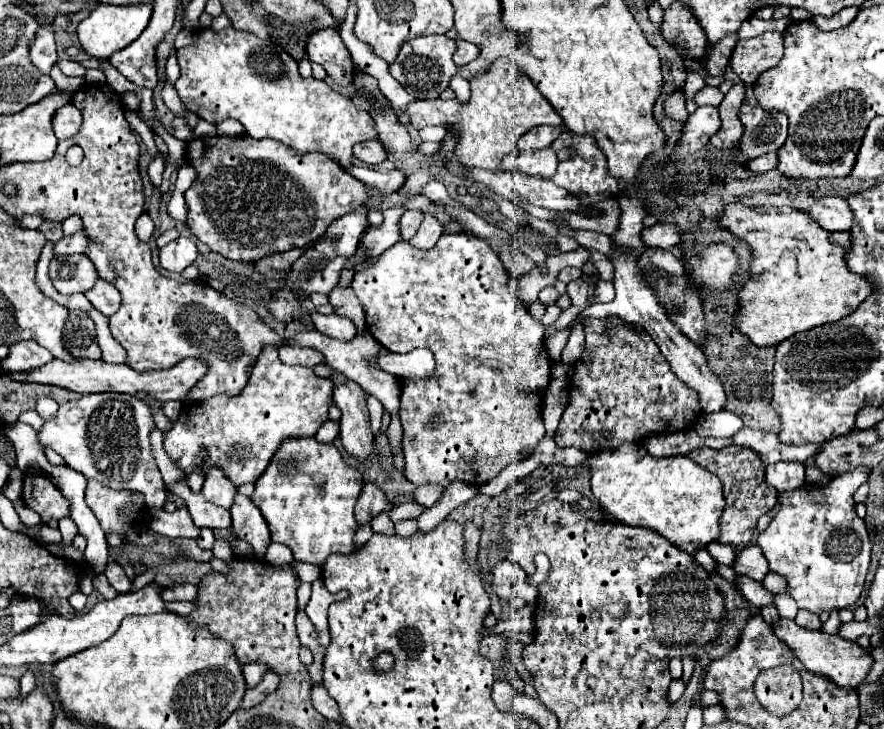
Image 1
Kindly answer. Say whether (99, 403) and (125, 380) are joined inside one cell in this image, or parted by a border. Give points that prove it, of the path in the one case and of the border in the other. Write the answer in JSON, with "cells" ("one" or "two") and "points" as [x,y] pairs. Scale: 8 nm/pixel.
{"cells":"two","points":[[82,394],[111,392],[134,395],[138,399],[143,399],[143,401],[149,403],[149,405],[153,407],[153,417],[156,428]]}

